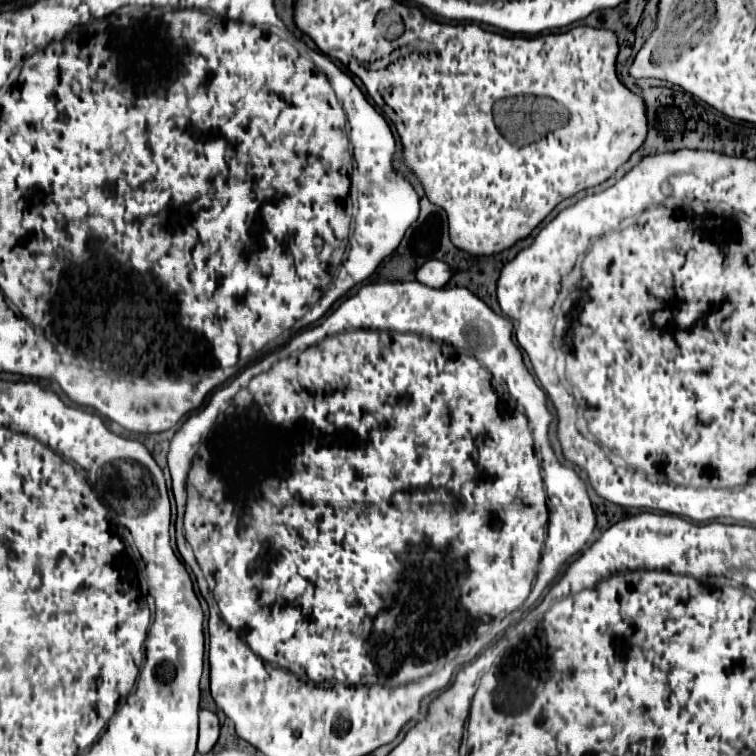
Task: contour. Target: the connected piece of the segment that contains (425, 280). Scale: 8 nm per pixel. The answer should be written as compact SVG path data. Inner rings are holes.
M429 260L425 262L419 270L417 270L417 280L425 286L433 286L433 288L443 288L449 280L449 266L441 260Z

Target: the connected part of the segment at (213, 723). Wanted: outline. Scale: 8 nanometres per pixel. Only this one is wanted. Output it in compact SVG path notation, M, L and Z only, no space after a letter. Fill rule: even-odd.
M201 710L199 712L199 752L209 752L219 738L219 720L213 712Z

